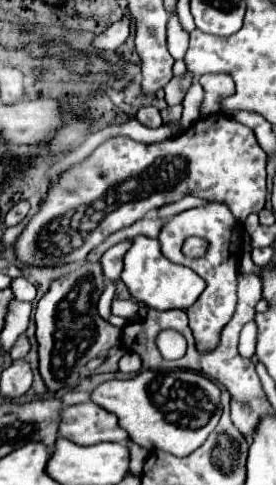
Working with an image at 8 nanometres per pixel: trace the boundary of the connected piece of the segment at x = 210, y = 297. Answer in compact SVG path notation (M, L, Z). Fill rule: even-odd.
M206 203L202 207L186 209L174 217L170 217L162 231L160 231L160 247L162 253L178 265L190 267L206 281L206 291L198 297L198 301L186 309L190 319L190 329L194 333L194 341L198 351L214 351L220 341L220 333L226 323L232 319L236 311L236 275L238 275L238 261L242 251L242 225L234 219L230 209L222 203ZM188 237L202 237L208 241L208 253L202 257L186 257L182 253L182 245Z

